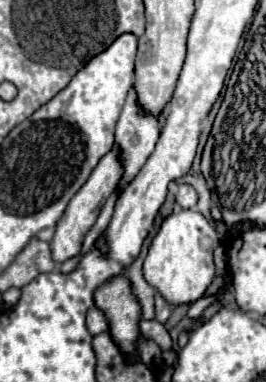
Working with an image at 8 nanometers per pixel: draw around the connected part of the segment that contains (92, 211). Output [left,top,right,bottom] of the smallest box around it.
[52,148,124,262]

